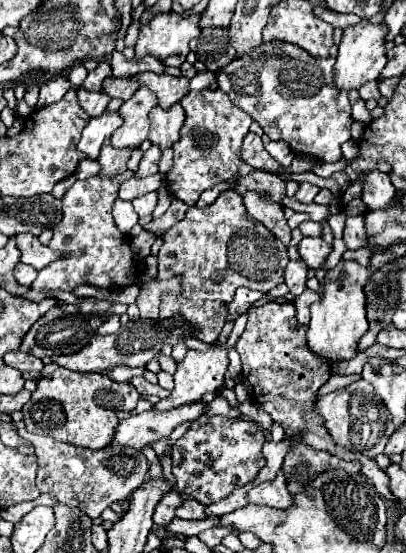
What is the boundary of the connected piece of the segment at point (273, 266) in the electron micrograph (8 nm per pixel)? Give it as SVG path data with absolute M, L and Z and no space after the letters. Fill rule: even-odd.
M223 191L211 205L207 207L189 207L185 217L175 223L165 235L163 245L159 249L159 279L169 279L173 275L183 275L183 291L179 297L163 297L161 315L159 319L171 319L171 317L183 317L187 323L193 325L193 333L197 339L205 343L213 343L217 335L221 333L225 321L227 321L227 305L233 301L237 287L249 287L257 291L271 291L279 283L283 283L283 269L289 263L287 247L259 221L251 219L245 211L243 197L235 191Z

